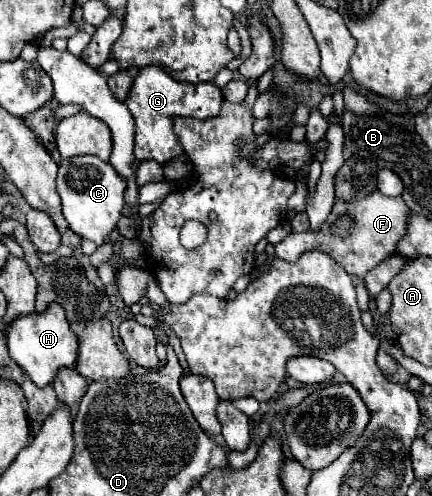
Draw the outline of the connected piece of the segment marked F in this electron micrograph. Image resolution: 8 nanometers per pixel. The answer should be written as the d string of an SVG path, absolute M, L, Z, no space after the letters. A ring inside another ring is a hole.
M372 190L370 194L366 194L362 198L354 198L348 204L342 202L342 200L336 202L334 208L332 208L332 212L330 212L330 216L322 224L322 228L318 228L318 230L306 230L306 232L292 232L280 244L274 246L274 252L276 252L278 258L288 260L288 262L294 262L304 252L322 250L332 260L336 260L342 268L346 268L346 272L350 276L364 278L382 260L398 254L398 244L406 236L406 230L408 230L408 216L410 216L410 208L402 200L402 196L390 198L390 196L384 196L378 190ZM342 214L354 214L356 226L354 226L354 232L348 238L336 238L336 236L330 234L330 226Z

